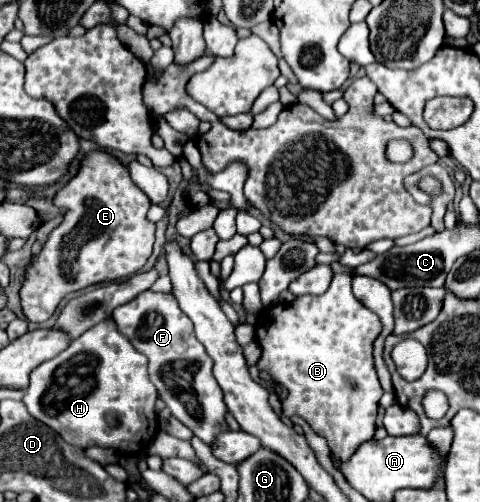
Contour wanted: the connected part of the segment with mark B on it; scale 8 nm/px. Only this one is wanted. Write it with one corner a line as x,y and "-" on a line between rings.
342,272
332,278
332,286
320,296
300,296
290,304
274,304
260,312
256,322
256,340
262,348
258,362
260,370
268,370
278,384
288,388
288,398
282,402
282,414
302,416
312,430
326,438
330,452
340,460
350,460
352,452
376,432
378,400
382,398
382,386
374,368
372,344
380,334
380,318
364,308
352,294
352,274

